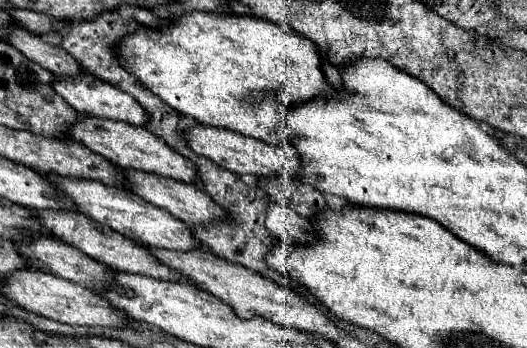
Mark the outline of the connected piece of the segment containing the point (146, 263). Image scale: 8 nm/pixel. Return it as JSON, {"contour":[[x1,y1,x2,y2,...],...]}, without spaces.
{"contour":[[39,209,39,217,43,217,43,225,47,225,47,229,51,229,51,233,55,233,55,239,87,253,89,257,93,257,99,263,105,263,107,267,115,269,115,271,129,271,129,273,141,273,141,275,149,275,149,277,157,277,157,279,165,279,165,281,181,281,175,271,171,271,169,267,161,265,151,253,147,253,147,249,137,243,131,241,123,235,119,235,113,229,107,229,105,225,99,225,95,221,91,221,89,217,77,213,77,211,43,211]]}

